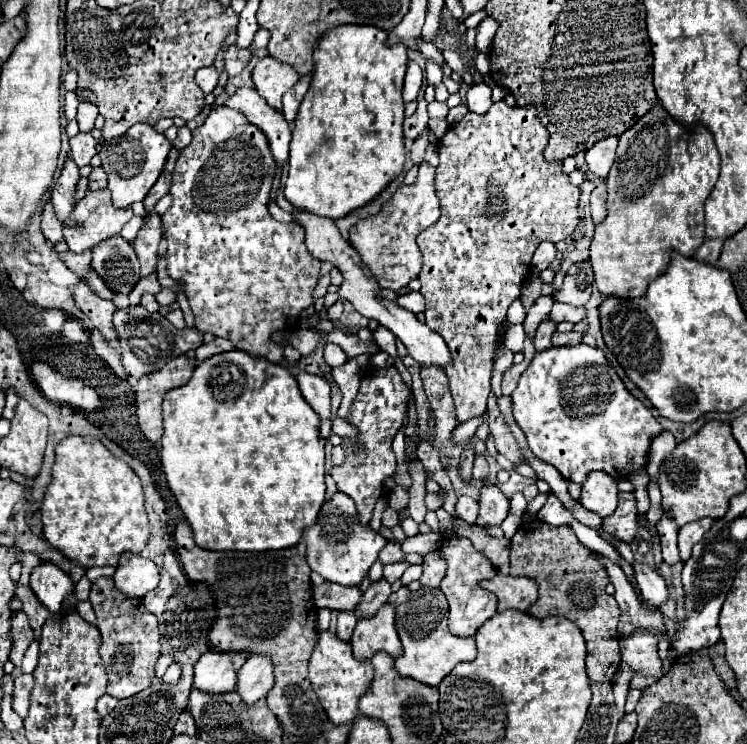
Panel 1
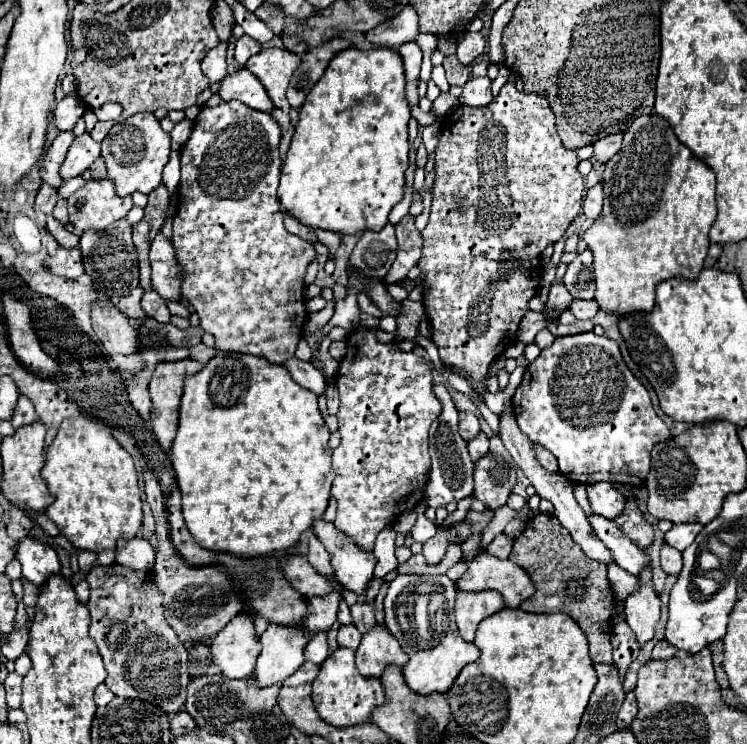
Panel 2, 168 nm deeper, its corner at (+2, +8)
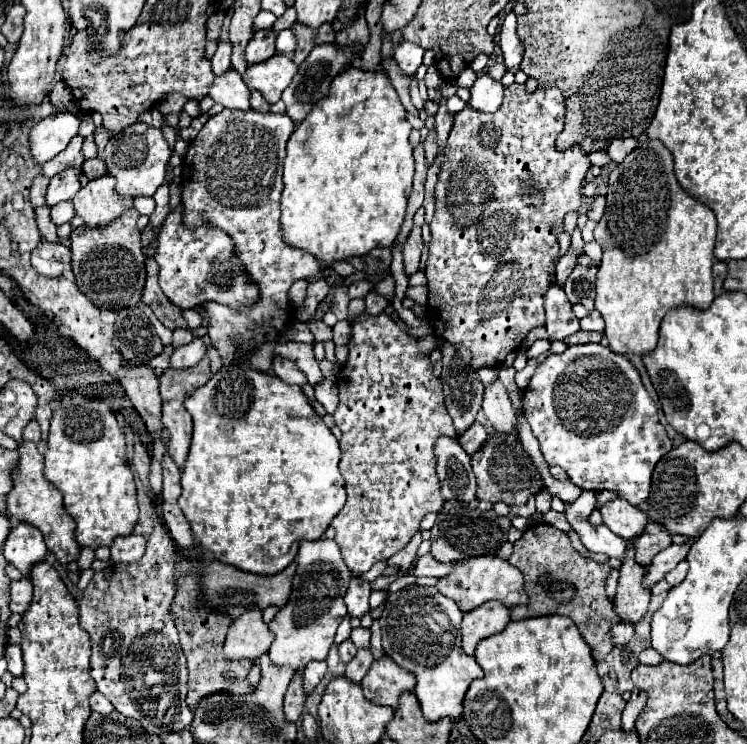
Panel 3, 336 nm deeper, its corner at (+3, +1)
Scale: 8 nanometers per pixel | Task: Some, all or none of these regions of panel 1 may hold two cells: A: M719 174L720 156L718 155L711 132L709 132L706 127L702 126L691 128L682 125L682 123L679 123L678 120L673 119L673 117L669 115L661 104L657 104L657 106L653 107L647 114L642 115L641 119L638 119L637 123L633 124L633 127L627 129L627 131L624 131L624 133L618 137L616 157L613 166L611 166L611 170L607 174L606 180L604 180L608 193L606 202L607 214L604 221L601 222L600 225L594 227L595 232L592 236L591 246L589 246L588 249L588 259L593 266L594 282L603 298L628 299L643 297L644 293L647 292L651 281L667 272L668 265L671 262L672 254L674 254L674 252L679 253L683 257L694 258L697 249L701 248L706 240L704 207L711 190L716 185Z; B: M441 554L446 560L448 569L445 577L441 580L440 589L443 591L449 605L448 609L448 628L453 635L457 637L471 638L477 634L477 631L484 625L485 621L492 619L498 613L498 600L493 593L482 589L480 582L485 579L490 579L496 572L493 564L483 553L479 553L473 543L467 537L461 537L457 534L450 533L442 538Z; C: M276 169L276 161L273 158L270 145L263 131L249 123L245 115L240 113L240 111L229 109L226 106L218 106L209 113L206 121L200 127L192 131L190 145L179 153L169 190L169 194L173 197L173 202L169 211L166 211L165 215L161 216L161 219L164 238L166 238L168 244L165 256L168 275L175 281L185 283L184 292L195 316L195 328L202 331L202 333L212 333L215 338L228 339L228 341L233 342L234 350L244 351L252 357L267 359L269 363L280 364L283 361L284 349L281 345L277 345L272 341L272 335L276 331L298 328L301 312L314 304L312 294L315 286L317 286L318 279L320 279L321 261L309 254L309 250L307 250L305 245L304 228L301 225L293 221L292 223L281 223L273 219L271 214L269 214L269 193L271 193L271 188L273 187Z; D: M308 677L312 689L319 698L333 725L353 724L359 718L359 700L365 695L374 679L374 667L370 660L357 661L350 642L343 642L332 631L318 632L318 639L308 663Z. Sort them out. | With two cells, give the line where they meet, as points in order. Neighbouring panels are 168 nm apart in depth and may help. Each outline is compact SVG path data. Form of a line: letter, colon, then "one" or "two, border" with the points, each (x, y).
A: one
B: one
C: one
D: one

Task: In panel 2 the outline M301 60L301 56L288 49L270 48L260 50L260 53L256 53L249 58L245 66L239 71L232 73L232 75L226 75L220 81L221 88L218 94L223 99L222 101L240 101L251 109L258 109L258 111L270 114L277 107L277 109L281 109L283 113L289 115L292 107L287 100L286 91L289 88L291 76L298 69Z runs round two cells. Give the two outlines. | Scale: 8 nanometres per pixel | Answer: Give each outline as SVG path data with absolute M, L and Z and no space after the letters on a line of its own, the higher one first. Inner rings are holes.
M270 48L260 50L260 53L249 58L243 67L259 79L273 106L289 115L292 107L287 100L286 91L301 60L301 56L288 49Z
M242 67L239 71L226 75L221 82L219 95L222 101L240 101L243 105L258 109L264 113L273 113L275 107L265 87L251 74L251 71Z

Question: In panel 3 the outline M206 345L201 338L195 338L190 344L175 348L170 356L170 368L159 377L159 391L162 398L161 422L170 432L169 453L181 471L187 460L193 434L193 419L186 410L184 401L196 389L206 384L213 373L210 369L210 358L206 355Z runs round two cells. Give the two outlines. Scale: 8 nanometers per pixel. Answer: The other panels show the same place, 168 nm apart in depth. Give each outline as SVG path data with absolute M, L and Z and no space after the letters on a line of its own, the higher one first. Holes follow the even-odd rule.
M195 338L190 344L175 348L170 356L170 366L175 369L192 368L206 355L206 345L201 338Z
M204 355L200 362L192 366L192 368L175 369L170 367L159 377L159 391L163 403L161 422L164 428L167 428L170 432L170 457L174 459L174 463L176 463L180 471L184 469L184 463L187 460L193 434L193 419L188 413L188 410L186 410L184 401L187 397L192 395L196 389L206 384L206 382L212 378L213 373L211 373L210 362L209 356Z

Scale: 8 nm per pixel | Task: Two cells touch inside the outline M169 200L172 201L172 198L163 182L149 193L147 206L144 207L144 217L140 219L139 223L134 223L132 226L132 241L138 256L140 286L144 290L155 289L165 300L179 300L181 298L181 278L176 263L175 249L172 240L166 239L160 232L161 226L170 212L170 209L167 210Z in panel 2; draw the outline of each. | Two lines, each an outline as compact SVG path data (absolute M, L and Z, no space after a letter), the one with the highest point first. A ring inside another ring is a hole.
M162 182L149 193L147 206L144 207L144 217L132 226L132 241L138 256L140 286L144 290L152 289L149 248L153 238L160 232L161 226L166 221L166 216L169 215L170 209L167 210L169 200L172 201L172 198Z
M161 232L157 233L149 248L149 259L152 289L165 300L179 300L181 278L172 240L166 239Z

